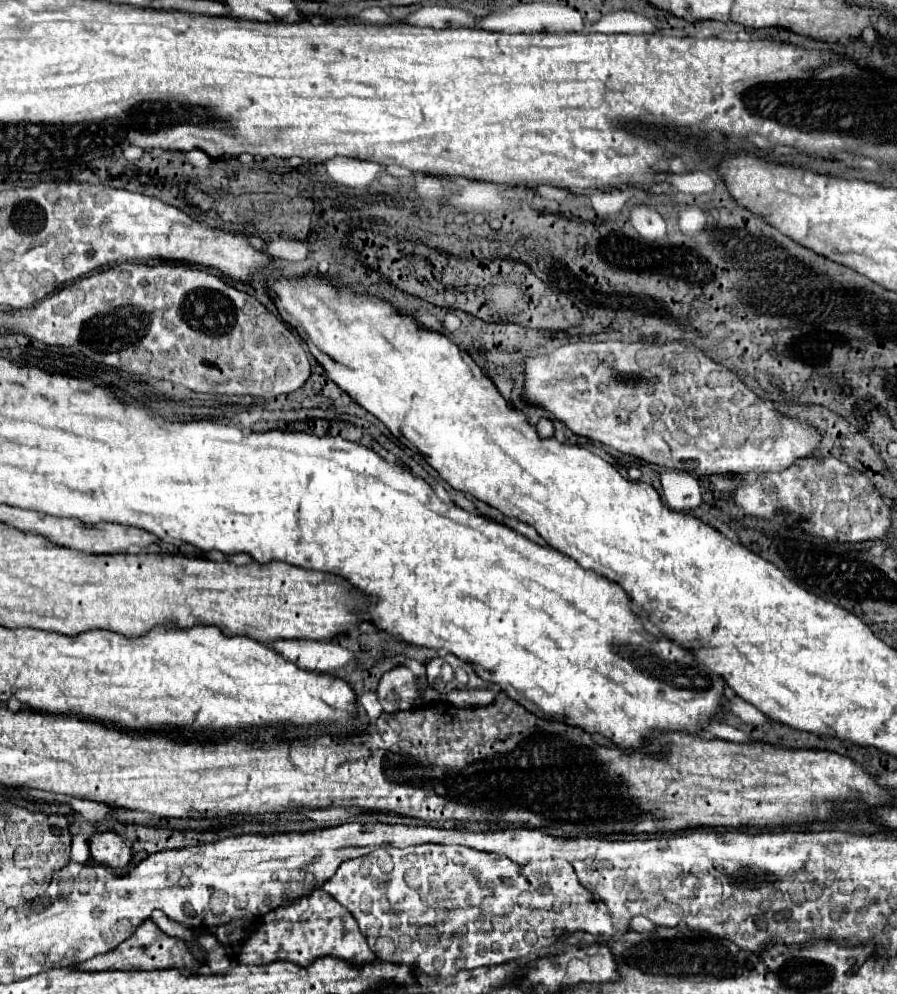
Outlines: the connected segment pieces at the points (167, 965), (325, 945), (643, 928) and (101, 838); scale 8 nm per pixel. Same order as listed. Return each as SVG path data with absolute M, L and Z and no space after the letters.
M152 921L142 923L132 937L122 941L114 951L108 951L106 955L100 955L96 959L90 959L86 963L78 965L86 971L98 971L98 969L122 969L122 971L162 971L162 969L180 969L180 971L200 971L200 963L194 961L192 953L186 949L186 945L180 939L168 937L164 931L160 931Z
M318 889L310 897L300 899L294 905L278 907L266 913L250 933L246 943L242 943L238 963L264 965L276 959L286 959L302 967L308 967L312 961L324 955L334 955L354 965L366 965L376 961L374 953L366 943L366 937L360 933L358 923L354 923L350 911L338 905L336 899L326 895L326 891Z
M636 915L636 919L630 921L630 925L632 925L632 929L638 931L638 933L652 933L652 929L654 929L654 925L652 925L644 915Z
M114 831L96 833L88 841L90 853L96 863L112 867L112 869L126 869L132 859L132 851L124 837L120 837Z

